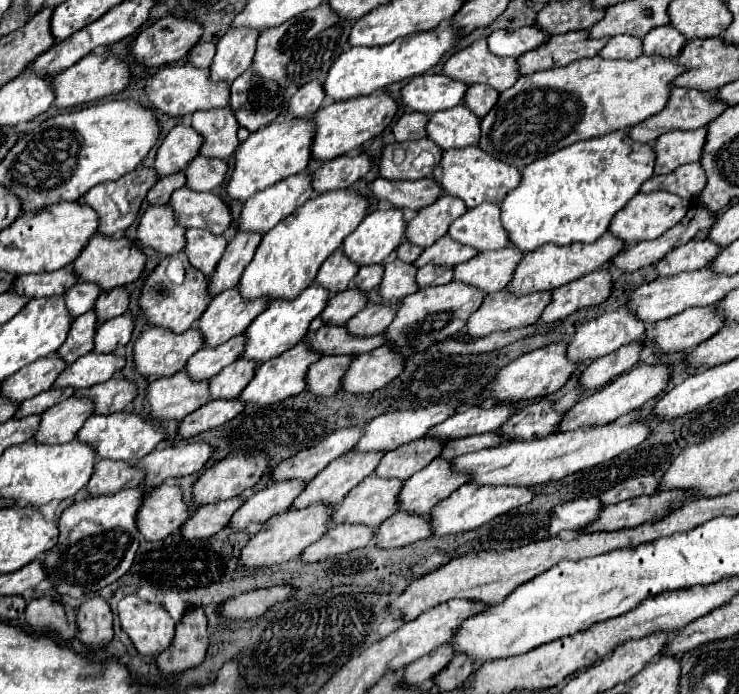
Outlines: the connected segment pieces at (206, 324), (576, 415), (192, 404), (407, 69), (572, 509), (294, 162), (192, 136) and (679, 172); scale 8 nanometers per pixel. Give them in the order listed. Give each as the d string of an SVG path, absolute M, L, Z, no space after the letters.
M238 288L218 294L198 320L198 330L204 334L204 346L216 348L230 338L242 334L246 326L266 308L264 298L244 302Z
M648 364L636 366L630 372L610 380L604 388L600 388L594 394L588 394L580 402L576 402L570 410L566 410L562 422L558 424L558 432L570 432L570 430L586 428L586 426L594 428L594 426L600 426L600 424L610 424L618 416L624 416L624 414L640 408L648 400L656 398L666 388L668 380L670 380L670 368L664 366L664 364L658 364L658 366L648 366Z
M186 372L158 378L148 384L144 406L156 422L182 420L210 400L208 382L194 382Z
M442 22L436 30L430 32L420 32L420 34L412 34L406 38L398 38L392 44L386 46L372 46L372 48L350 48L346 52L342 52L338 56L338 60L332 64L322 88L324 94L328 98L332 98L334 102L344 102L350 98L358 98L358 96L368 96L374 94L394 82L400 80L408 80L414 78L418 74L428 72L434 64L438 64L438 60L454 46L456 36L462 36L458 30L454 30L454 26L450 22Z
M580 498L572 502L564 502L562 506L556 506L550 518L550 534L558 534L562 530L568 532L580 532L584 530L598 514L602 512L602 502L598 498Z
M286 118L260 128L244 140L236 150L236 162L230 172L226 192L232 200L246 202L256 192L280 182L282 178L302 172L310 162L310 140L314 136L314 122L310 118Z
M178 122L162 140L154 170L158 176L170 176L176 172L182 172L190 160L198 156L198 150L202 146L202 138L196 130L192 130L186 122Z
M698 162L694 164L684 164L682 168L676 168L670 174L664 176L654 176L650 180L646 180L640 188L640 192L658 192L658 190L666 190L672 192L684 200L694 200L696 194L702 192L706 184L706 176L704 170Z

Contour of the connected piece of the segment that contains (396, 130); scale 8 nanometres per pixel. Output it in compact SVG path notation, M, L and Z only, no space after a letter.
M404 112L398 122L392 126L392 134L396 142L404 142L404 140L418 140L424 138L424 126L428 122L426 114L420 112Z

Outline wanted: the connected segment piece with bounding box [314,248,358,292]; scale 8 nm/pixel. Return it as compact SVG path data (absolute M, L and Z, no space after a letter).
M338 248L336 254L332 254L318 270L318 278L314 280L314 284L322 284L328 292L342 292L350 286L356 272L358 264L346 260L342 248Z

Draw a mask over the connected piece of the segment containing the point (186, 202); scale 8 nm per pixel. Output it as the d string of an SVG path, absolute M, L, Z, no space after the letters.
M178 188L170 196L168 206L174 210L176 222L182 228L206 230L210 224L212 234L224 234L230 228L230 210L212 192L194 192L188 188Z

